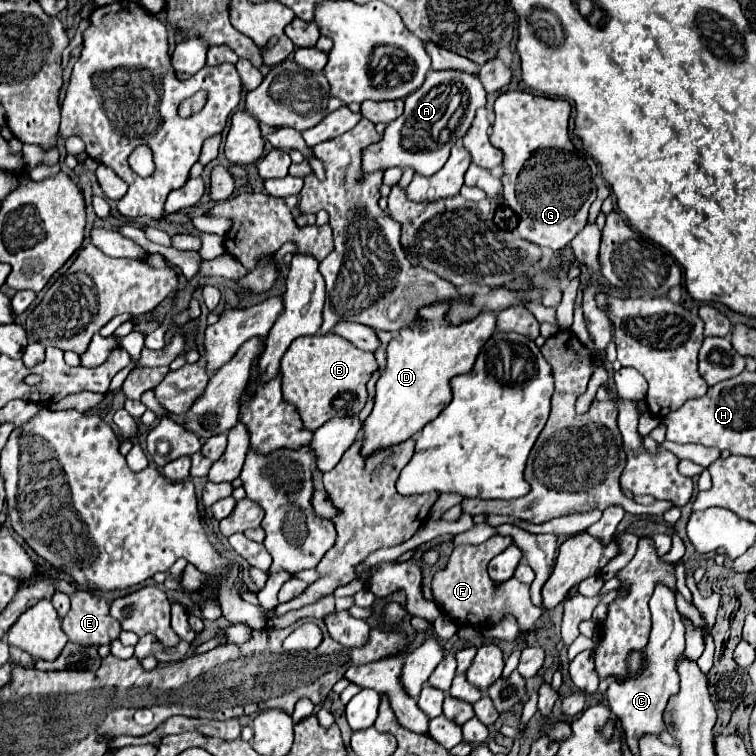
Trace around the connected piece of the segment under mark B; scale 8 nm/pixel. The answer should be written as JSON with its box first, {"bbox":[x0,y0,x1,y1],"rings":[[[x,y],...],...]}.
{"bbox":[280,334,378,432],"rings":[[[314,334],[314,336],[300,336],[290,344],[288,352],[282,358],[280,370],[284,374],[282,378],[284,400],[298,408],[304,426],[314,432],[334,416],[358,416],[358,412],[366,406],[366,400],[368,400],[366,384],[370,376],[378,370],[378,364],[374,360],[374,352],[358,350],[352,342],[336,334]]]}

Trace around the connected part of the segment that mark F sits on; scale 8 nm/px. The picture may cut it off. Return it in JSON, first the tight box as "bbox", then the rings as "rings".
{"bbox":[432,536,542,630],"rings":[[[494,536],[494,538],[490,538],[482,544],[476,544],[476,546],[470,546],[470,544],[456,546],[444,572],[438,572],[434,576],[434,582],[432,582],[434,598],[442,604],[444,612],[452,614],[456,624],[486,628],[486,626],[498,624],[508,612],[512,612],[516,616],[518,624],[522,628],[530,630],[534,626],[534,622],[542,616],[542,610],[536,608],[530,600],[530,586],[528,584],[522,584],[516,578],[510,578],[502,586],[494,586],[488,572],[486,572],[488,562],[494,556],[498,556],[500,552],[504,552],[510,544],[512,544],[510,536]]]}

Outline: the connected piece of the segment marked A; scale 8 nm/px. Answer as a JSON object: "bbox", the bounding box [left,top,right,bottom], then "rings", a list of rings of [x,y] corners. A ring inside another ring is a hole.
{"bbox":[362,72,486,176],"rings":[[[436,72],[428,74],[428,80],[406,98],[406,110],[400,118],[388,124],[384,138],[372,148],[364,150],[362,168],[364,172],[376,172],[390,166],[398,168],[416,168],[418,174],[432,176],[438,172],[448,156],[450,148],[462,140],[466,130],[474,120],[474,112],[486,106],[486,90],[476,76],[468,76],[462,72]]]}

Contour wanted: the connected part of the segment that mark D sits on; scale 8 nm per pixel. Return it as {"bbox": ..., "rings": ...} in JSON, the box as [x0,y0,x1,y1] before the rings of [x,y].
{"bbox":[362,302,496,456],"rings":[[[446,302],[420,308],[418,316],[424,318],[424,324],[400,330],[398,338],[388,344],[388,364],[376,382],[376,402],[362,426],[364,456],[412,438],[434,420],[452,402],[450,380],[474,366],[480,348],[496,330],[496,312],[484,310],[474,320],[454,326],[446,320],[448,310],[450,304]]]}

